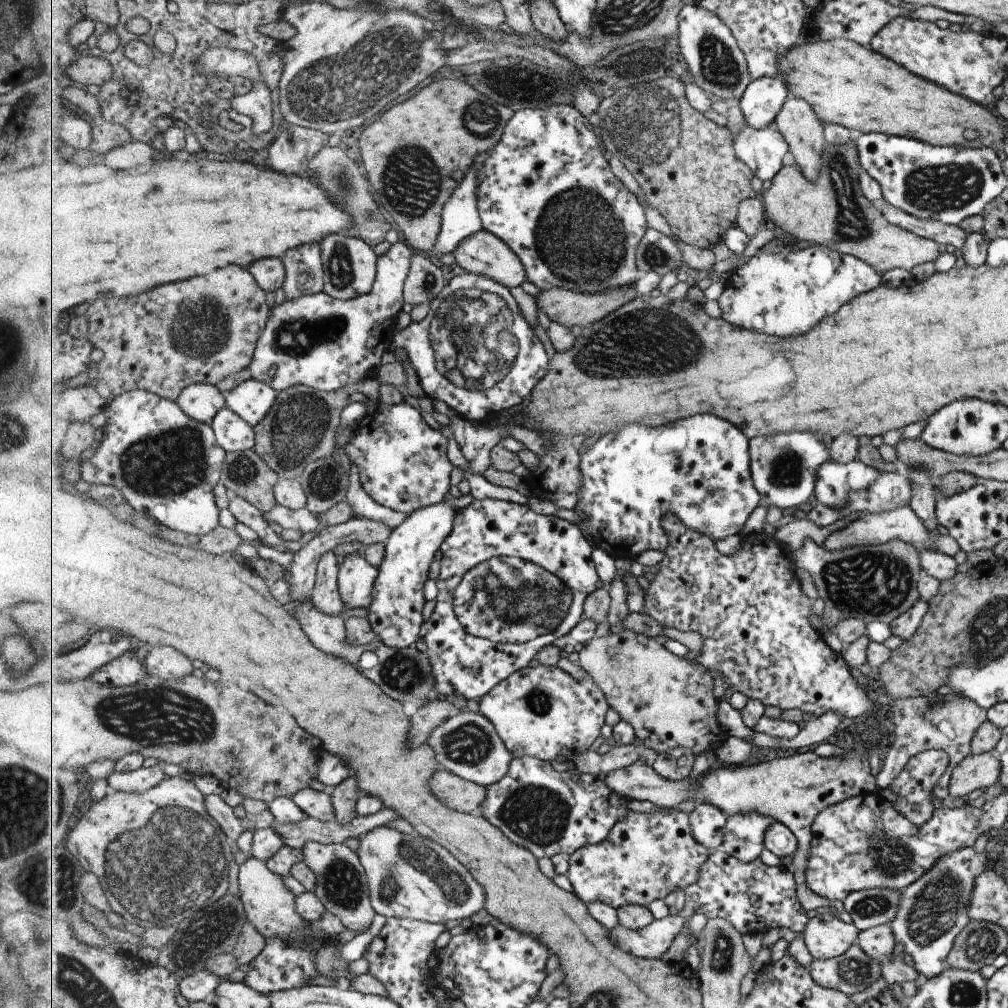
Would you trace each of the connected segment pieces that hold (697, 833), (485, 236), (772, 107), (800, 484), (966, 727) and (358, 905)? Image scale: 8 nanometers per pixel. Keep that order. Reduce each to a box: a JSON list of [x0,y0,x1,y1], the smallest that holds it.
[[689,803,729,850],[453,229,527,287],[739,75,790,129],[743,432,831,538],[874,693,985,800],[303,841,378,933]]

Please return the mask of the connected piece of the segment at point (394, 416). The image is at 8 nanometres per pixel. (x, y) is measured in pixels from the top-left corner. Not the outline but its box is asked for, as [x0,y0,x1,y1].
[346,401,453,514]

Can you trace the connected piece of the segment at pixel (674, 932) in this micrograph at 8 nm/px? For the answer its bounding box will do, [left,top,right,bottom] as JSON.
[610,913,687,959]

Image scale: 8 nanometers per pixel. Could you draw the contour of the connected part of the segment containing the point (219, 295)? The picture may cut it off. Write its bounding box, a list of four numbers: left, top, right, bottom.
[87,266,272,405]

